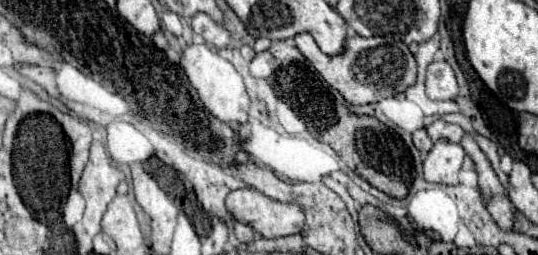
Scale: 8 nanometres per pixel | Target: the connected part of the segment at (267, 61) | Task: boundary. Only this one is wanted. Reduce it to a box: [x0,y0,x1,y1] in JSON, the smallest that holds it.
[249,50,277,78]

